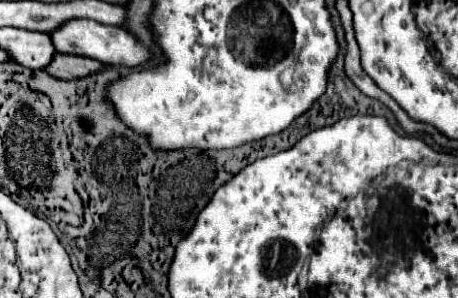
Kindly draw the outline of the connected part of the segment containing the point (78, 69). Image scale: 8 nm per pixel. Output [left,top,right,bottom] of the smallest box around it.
[45,54,103,80]

